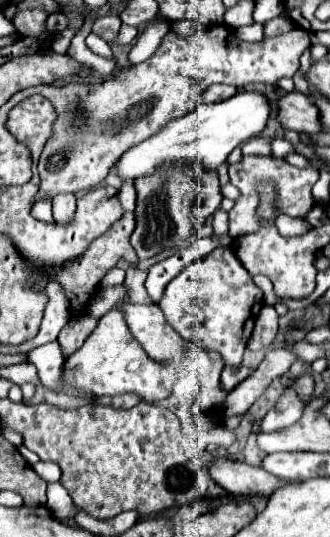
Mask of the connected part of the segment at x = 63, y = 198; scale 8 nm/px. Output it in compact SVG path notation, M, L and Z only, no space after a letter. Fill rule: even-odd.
M61 193L53 197L53 217L59 223L69 223L69 219L73 219L73 211L75 211L75 195L73 193Z

